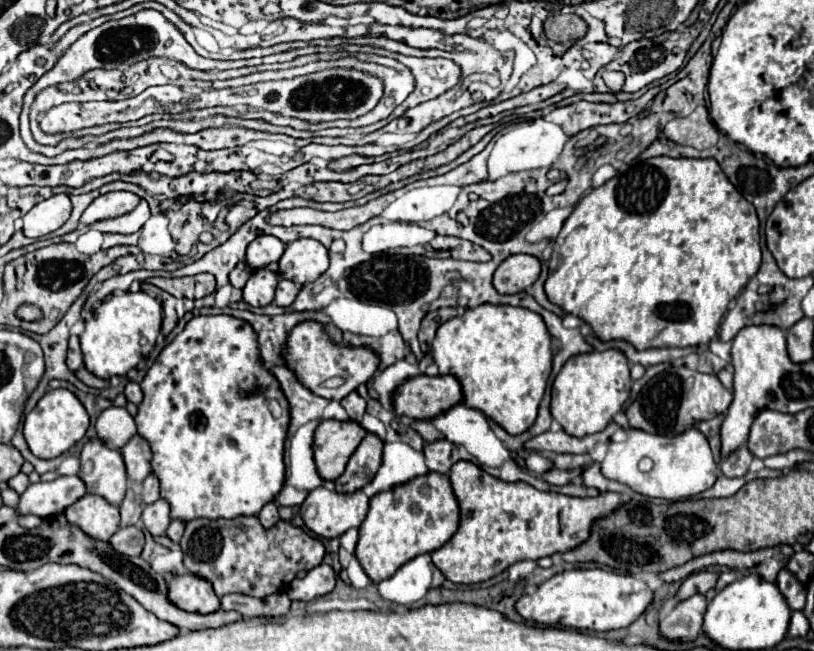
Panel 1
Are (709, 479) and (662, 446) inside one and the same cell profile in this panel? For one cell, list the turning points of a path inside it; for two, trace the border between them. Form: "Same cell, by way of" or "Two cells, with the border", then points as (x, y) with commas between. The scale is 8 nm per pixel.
Same cell, by way of (677, 471)

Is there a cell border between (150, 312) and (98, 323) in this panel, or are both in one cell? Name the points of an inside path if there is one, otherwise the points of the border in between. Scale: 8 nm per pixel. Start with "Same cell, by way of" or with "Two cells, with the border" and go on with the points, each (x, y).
Same cell, by way of (124, 319)

